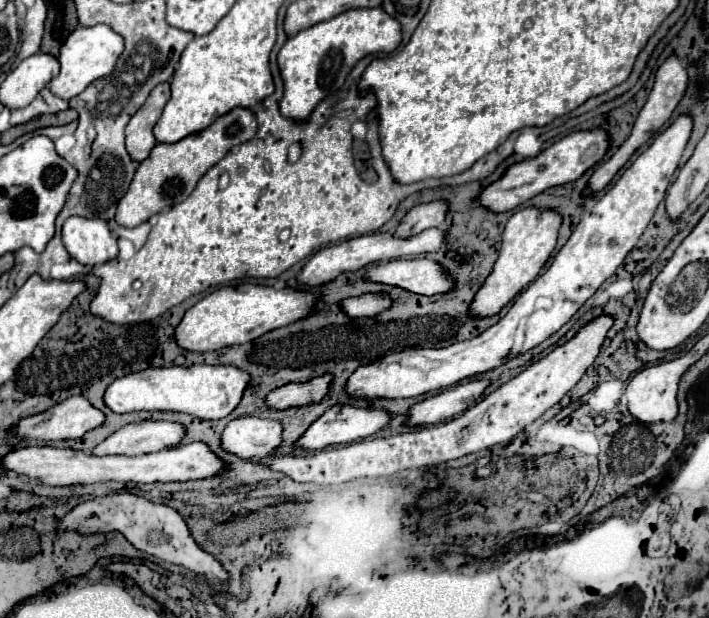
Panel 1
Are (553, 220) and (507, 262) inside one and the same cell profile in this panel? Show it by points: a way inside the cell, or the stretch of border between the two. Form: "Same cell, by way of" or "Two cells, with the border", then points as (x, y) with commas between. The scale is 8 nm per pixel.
Same cell, by way of (533, 230), (523, 234)

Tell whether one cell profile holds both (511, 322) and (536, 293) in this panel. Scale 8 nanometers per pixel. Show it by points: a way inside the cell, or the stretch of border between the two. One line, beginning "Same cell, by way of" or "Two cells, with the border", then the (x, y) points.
Same cell, by way of (532, 298)

